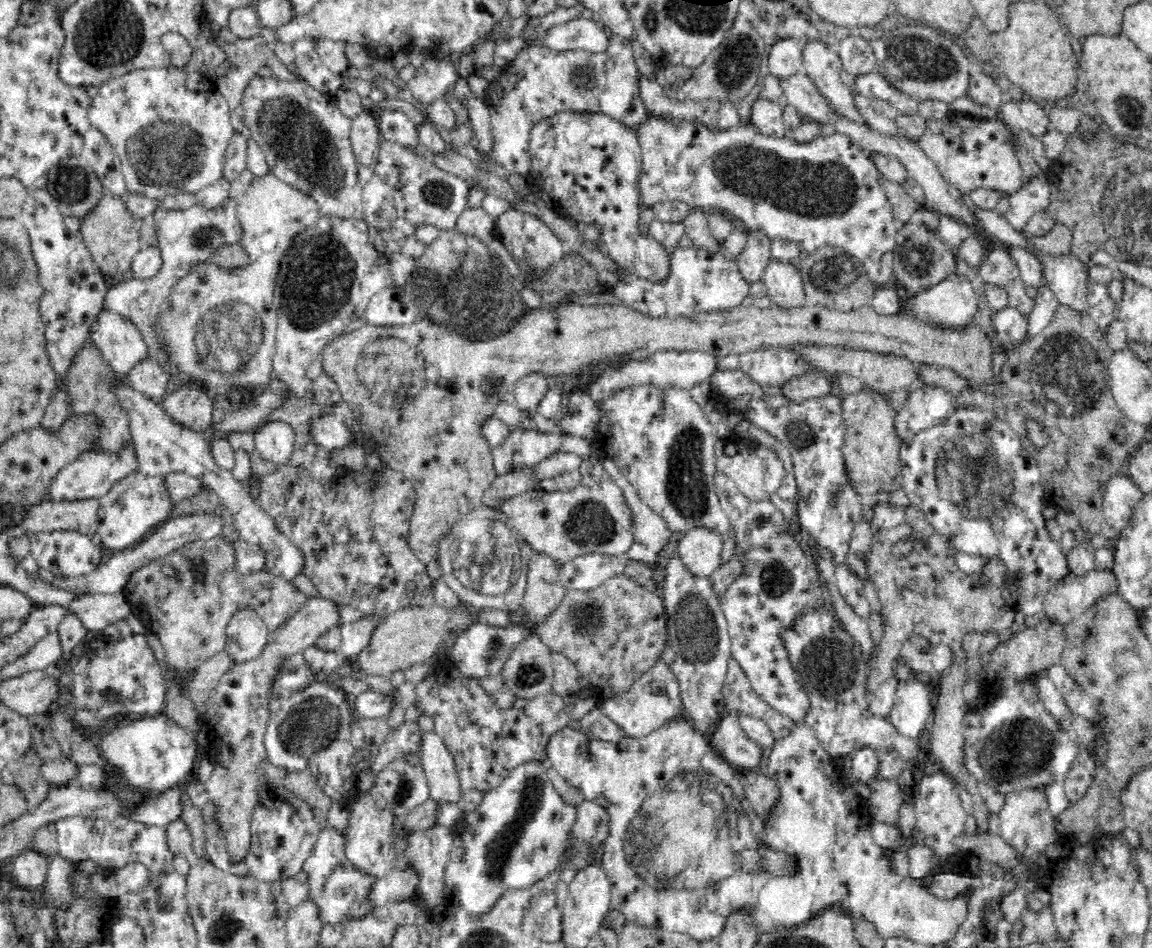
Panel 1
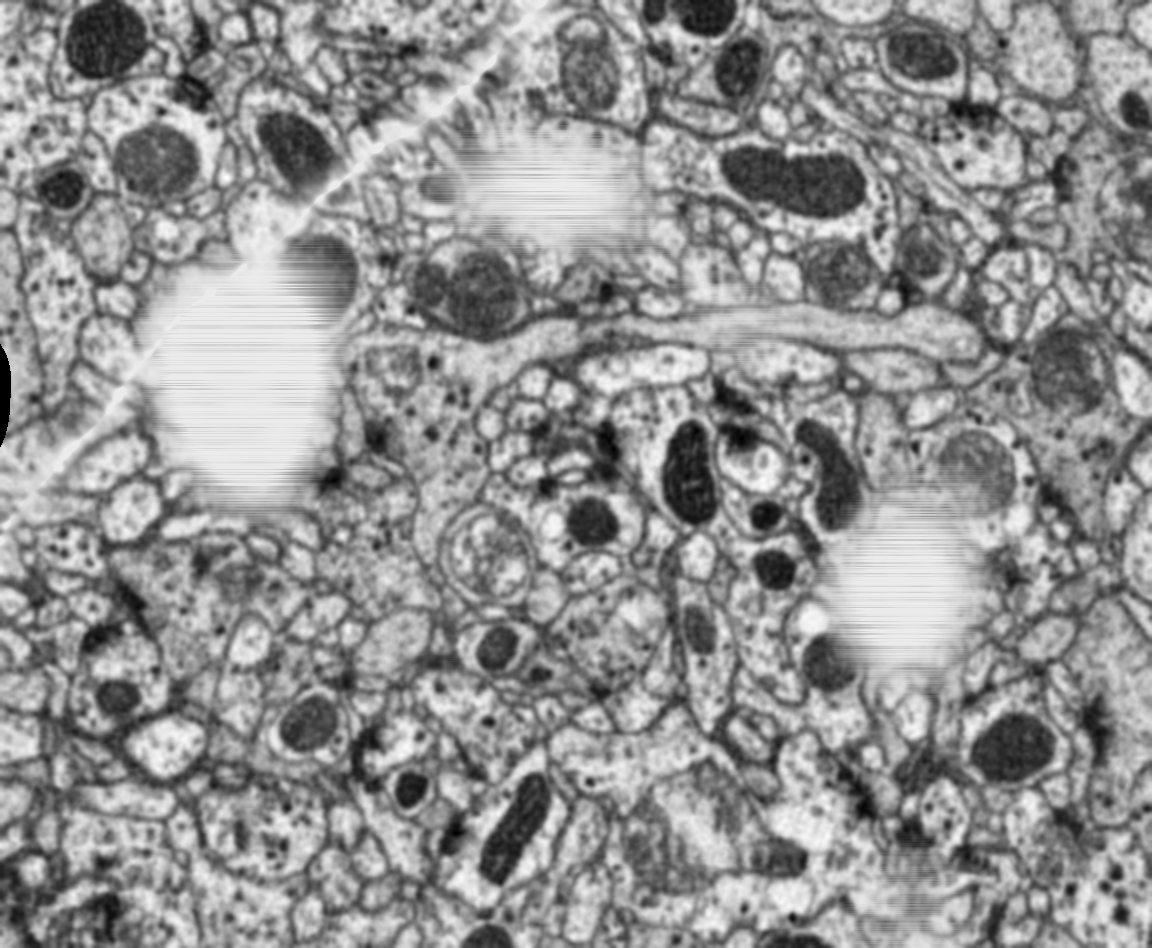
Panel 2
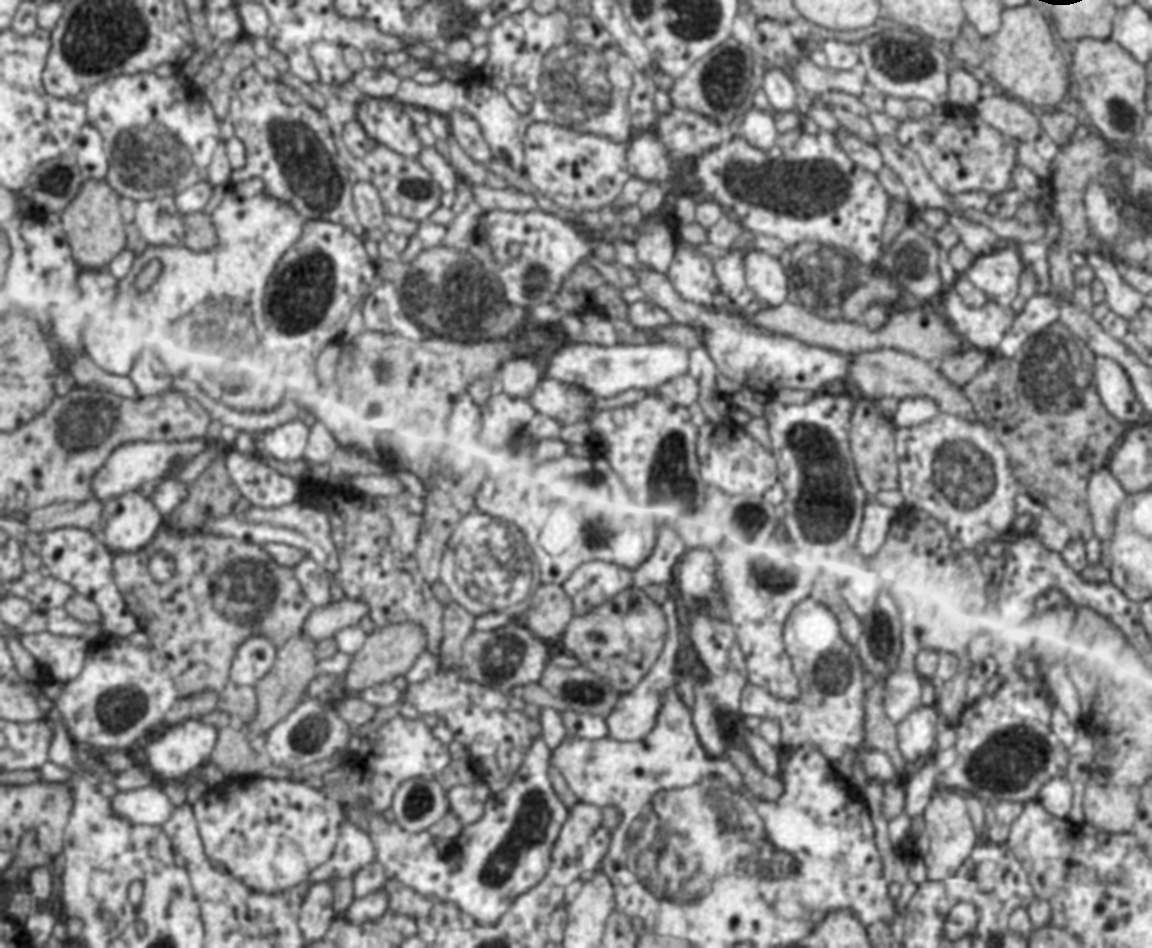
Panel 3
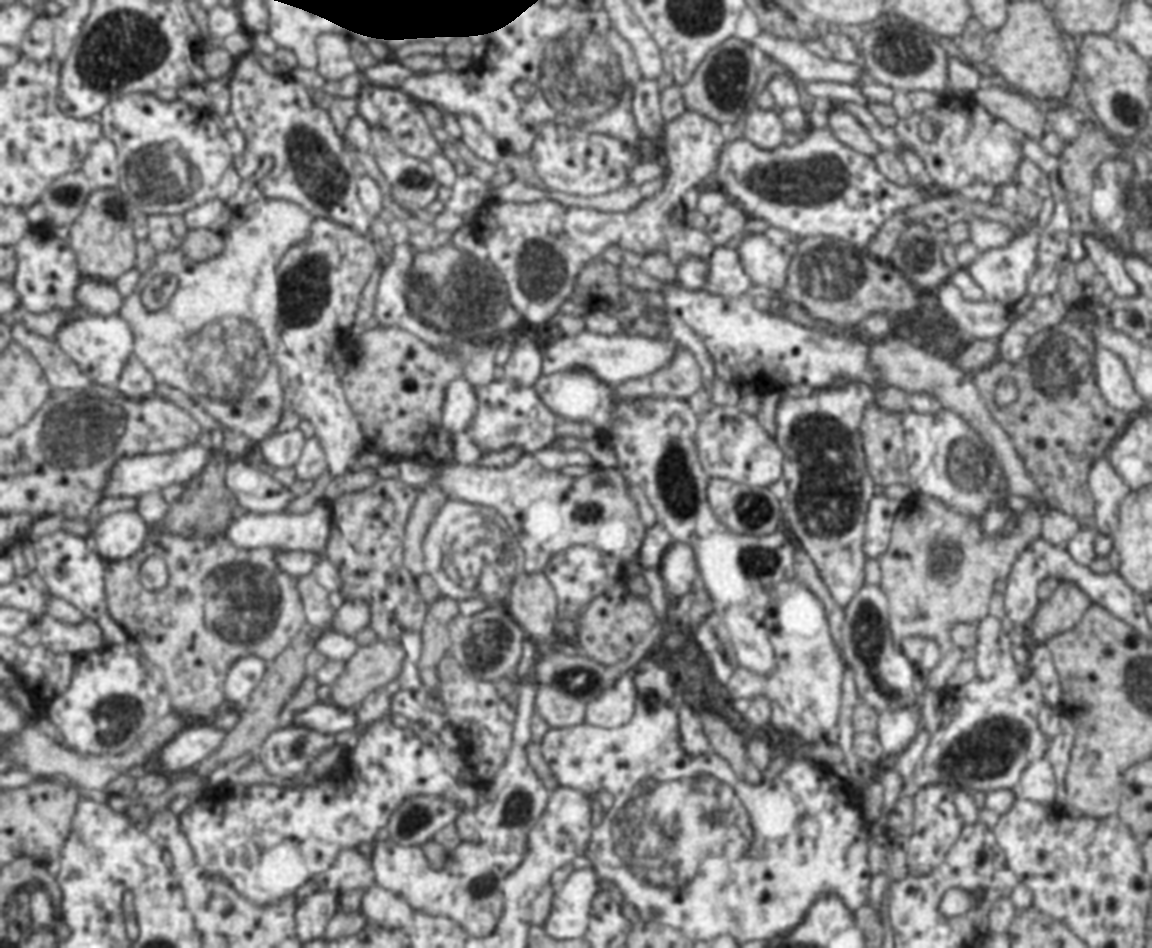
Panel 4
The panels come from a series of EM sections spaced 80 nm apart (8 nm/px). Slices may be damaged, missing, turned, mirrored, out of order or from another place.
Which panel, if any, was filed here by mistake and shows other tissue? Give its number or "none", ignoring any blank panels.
none

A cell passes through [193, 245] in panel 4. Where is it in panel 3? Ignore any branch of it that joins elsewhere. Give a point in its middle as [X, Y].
[201, 235]

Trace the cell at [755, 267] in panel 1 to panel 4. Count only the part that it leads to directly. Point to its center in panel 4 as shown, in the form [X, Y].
[727, 276]

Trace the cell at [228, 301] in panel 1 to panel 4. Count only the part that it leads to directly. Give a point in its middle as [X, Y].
[216, 339]

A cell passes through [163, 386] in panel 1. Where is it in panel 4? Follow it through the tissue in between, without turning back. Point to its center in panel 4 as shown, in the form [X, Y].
[137, 383]

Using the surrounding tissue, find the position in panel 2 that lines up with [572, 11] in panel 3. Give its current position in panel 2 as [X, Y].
[585, 9]

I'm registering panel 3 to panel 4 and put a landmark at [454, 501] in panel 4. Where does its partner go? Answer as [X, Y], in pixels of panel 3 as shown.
[467, 516]

